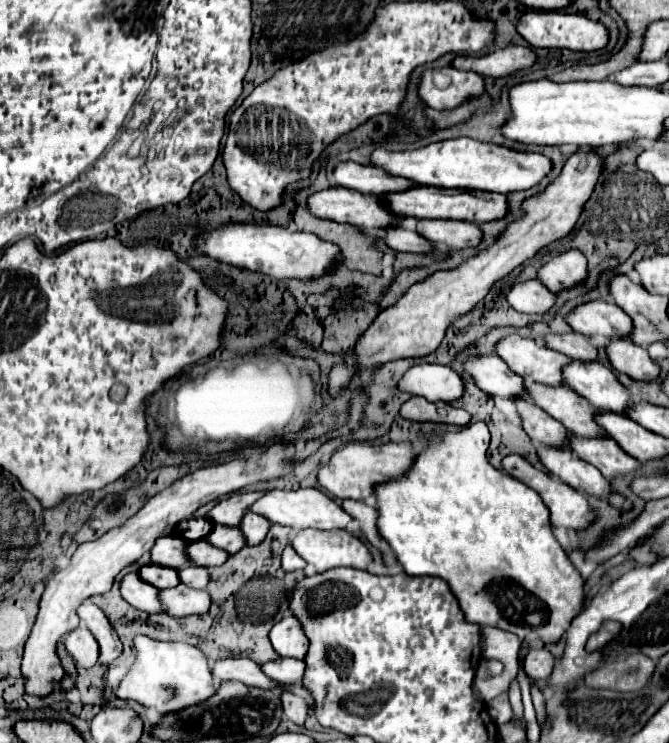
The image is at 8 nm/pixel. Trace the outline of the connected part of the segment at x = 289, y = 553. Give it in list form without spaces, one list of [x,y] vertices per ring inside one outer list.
[[[287,546],[285,550],[283,550],[283,568],[287,570],[287,572],[291,572],[291,570],[303,570],[307,566],[307,562],[291,548],[291,546]]]

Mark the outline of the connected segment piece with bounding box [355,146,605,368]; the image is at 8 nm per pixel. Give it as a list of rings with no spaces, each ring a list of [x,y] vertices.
[[[575,148],[555,184],[551,184],[541,196],[531,198],[523,204],[523,210],[527,212],[525,218],[513,222],[501,234],[495,246],[467,260],[457,270],[435,272],[425,282],[413,284],[395,306],[381,312],[361,334],[355,350],[355,360],[365,368],[373,368],[389,360],[419,358],[437,350],[441,340],[445,338],[447,328],[455,320],[471,312],[487,296],[495,282],[511,274],[525,260],[531,260],[541,248],[565,238],[573,230],[585,202],[593,194],[593,186],[597,184],[601,170],[605,170],[605,160],[597,154],[595,148]]]

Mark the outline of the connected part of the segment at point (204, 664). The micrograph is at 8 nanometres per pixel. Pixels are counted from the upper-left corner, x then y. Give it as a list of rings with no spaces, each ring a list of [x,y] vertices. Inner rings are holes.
[[[147,636],[135,638],[137,660],[127,678],[121,680],[115,696],[121,700],[135,700],[147,708],[155,708],[161,714],[171,714],[175,710],[183,710],[185,706],[193,706],[197,702],[205,702],[217,692],[217,682],[213,680],[209,662],[205,654],[191,644],[185,642],[159,642]]]

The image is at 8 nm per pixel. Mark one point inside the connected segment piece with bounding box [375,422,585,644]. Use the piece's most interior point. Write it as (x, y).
(453, 515)

